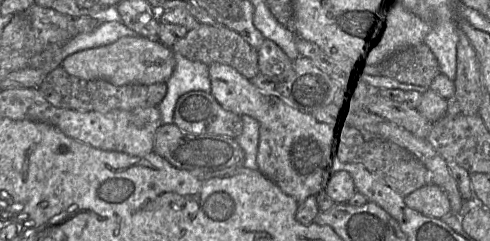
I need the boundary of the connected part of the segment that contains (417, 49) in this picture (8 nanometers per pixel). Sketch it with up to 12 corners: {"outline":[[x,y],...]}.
{"outline":[[425,42],[395,49],[383,76],[424,87],[441,74]]}

